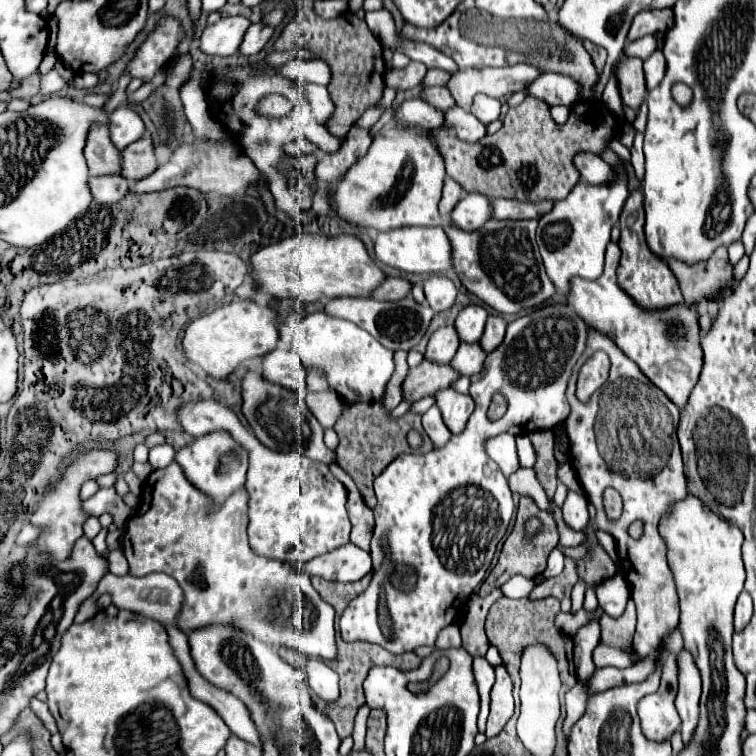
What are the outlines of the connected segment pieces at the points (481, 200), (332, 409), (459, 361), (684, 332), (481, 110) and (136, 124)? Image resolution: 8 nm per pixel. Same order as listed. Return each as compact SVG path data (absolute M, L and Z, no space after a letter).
M467 193L451 211L451 223L461 231L475 231L487 219L491 219L491 205L489 199L483 195Z
M311 391L311 393L307 393L305 401L307 401L309 411L317 417L317 421L323 427L333 427L335 425L335 419L339 417L339 411L341 411L339 395L329 393L329 391L323 391L323 393L313 393Z
M461 343L461 347L457 349L455 357L451 359L451 367L461 375L461 377L471 377L475 373L479 373L479 369L483 367L483 359L485 359L485 351L479 347L479 343L469 345L469 343Z
M609 243L607 247L607 261L605 271L595 281L573 279L571 281L571 295L567 303L583 317L591 327L607 333L615 345L639 365L645 377L653 385L657 385L679 409L687 403L689 393L693 391L701 365L703 365L703 351L701 351L701 327L699 315L695 305L671 305L657 311L647 311L639 307L617 283L615 263L619 265L621 249L617 243Z
M477 95L477 97L473 99L471 113L473 113L481 123L487 125L487 123L499 119L501 101L499 101L499 99L491 99L491 97L487 97L487 95Z
M119 107L113 113L109 113L109 137L119 151L133 143L135 139L141 139L143 133L145 125L133 109Z

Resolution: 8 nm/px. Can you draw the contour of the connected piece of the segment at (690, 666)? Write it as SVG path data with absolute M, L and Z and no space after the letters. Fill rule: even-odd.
M679 653L679 693L675 699L677 711L681 715L681 737L687 745L693 739L695 727L699 723L699 697L701 697L701 679L699 669L695 667L691 653Z

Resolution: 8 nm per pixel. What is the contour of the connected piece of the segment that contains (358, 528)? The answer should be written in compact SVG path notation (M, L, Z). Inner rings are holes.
M335 461L329 463L329 469L335 477L339 477L341 483L345 483L347 491L349 491L349 499L347 499L347 511L349 511L349 519L353 523L353 531L351 531L351 543L355 543L357 547L369 551L369 541L371 541L371 533L373 533L373 511L365 505L357 485L353 483L353 479L339 467L335 465Z

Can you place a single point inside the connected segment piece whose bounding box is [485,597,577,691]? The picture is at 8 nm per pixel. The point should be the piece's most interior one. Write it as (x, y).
(512, 624)

